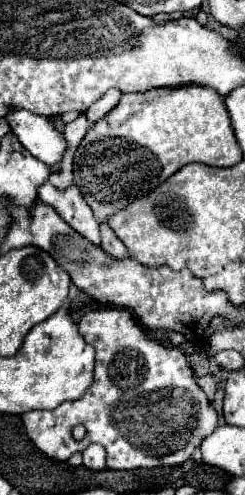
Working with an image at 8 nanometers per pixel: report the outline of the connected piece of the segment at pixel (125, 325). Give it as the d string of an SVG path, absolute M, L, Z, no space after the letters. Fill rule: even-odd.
M106 308L88 312L78 322L78 328L84 340L96 350L94 382L80 400L64 402L56 410L34 410L22 416L28 436L36 442L36 446L40 446L40 450L50 458L68 460L74 452L82 452L88 444L100 444L106 450L106 468L112 470L174 466L190 460L194 450L200 448L200 444L218 428L218 412L204 390L196 384L182 350L166 348L148 336L146 330L136 326L136 320L128 314L128 310ZM78 424L86 428L86 436L80 442L72 438L72 428Z

